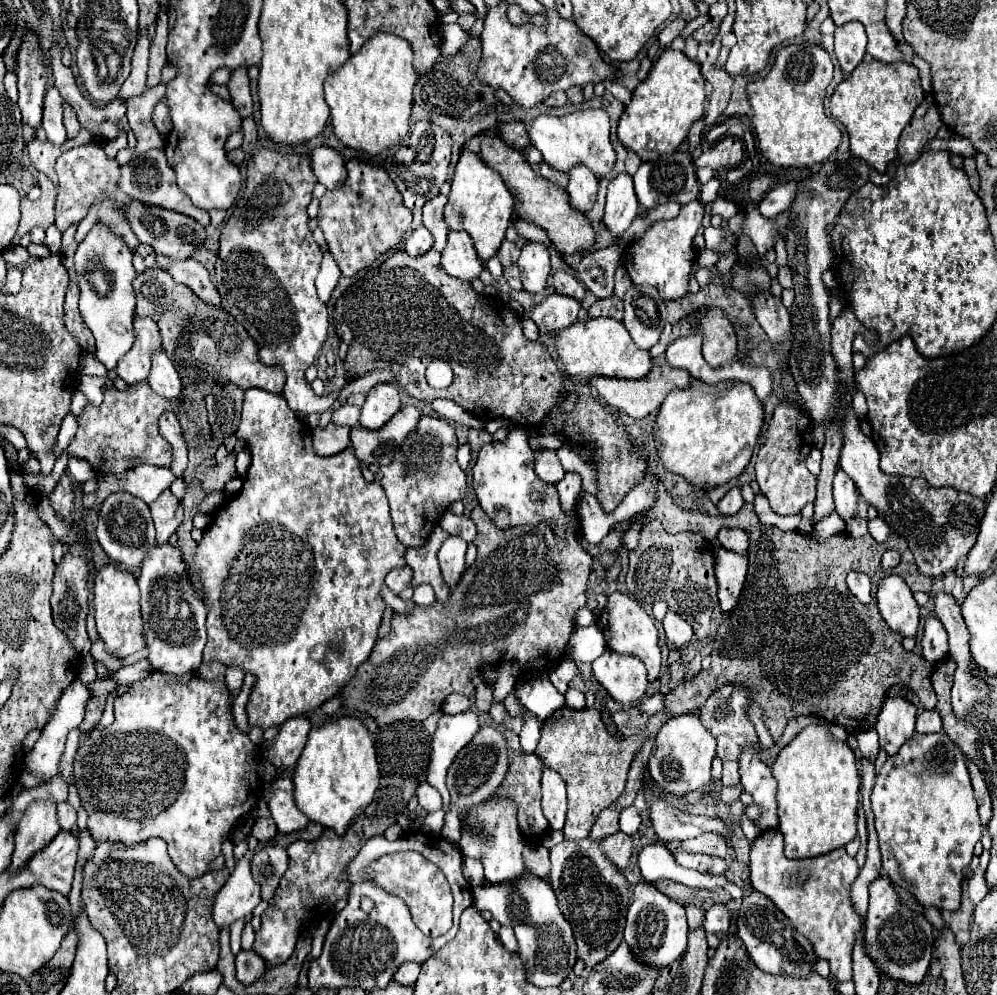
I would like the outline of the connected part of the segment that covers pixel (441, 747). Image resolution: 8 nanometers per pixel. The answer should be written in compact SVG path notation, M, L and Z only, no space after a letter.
M473 710L459 714L441 714L437 722L437 730L431 742L431 762L427 768L427 782L437 788L443 796L443 804L449 804L449 792L445 788L445 774L457 752L469 744L469 740L477 734L479 722Z

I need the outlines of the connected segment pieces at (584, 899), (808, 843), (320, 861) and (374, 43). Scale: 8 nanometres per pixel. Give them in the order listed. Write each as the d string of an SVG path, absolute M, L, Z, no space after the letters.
M593 838L563 840L561 844L553 846L549 854L551 854L551 864L553 864L551 886L557 894L561 912L571 922L571 928L575 932L577 956L585 962L587 968L593 968L595 964L605 960L611 952L615 952L617 946L623 942L625 916L629 910L629 882L625 874L605 856L605 852L601 852L601 840L593 840Z
M805 726L777 756L773 776L779 782L777 814L779 830L785 836L787 858L815 858L857 836L859 770L857 758L847 742L833 738L827 726Z
M359 816L353 822L353 830L347 830L347 834L337 836L333 830L323 830L323 834L313 840L297 840L289 844L287 854L289 854L289 868L285 876L281 878L281 884L275 892L275 896L269 900L267 910L261 914L261 928L255 932L255 944L253 950L265 960L265 964L279 966L289 960L289 956L295 950L295 942L299 938L299 928L305 924L309 912L315 912L315 916L321 916L321 908L331 908L337 900L347 896L347 882L339 882L341 874L347 874L347 864L353 860L357 850L365 844L367 838L375 834L383 834L387 826L391 826L395 818L385 816L385 818L369 818L369 816Z
M375 34L325 80L325 100L331 108L335 136L345 146L361 150L367 156L377 156L383 150L401 144L409 132L413 86L417 78L409 42L395 34Z

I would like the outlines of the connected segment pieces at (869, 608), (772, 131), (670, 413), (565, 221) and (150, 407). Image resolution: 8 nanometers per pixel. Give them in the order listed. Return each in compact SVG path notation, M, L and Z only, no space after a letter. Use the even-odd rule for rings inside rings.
M657 480L657 496L655 502L649 510L643 514L637 514L637 518L631 520L629 530L625 532L623 546L627 550L633 550L639 542L639 534L643 526L651 520L659 520L669 534L677 532L697 532L697 522L713 528L721 526L735 526L743 528L749 532L749 574L747 574L747 584L743 590L743 596L733 612L727 612L723 616L723 622L717 630L717 638L713 642L713 664L711 670L701 670L695 674L691 680L685 684L679 684L673 688L669 694L663 696L665 700L665 710L675 716L675 714L685 714L685 712L697 712L701 704L705 704L707 696L717 690L723 684L735 684L745 688L753 700L763 708L763 722L771 734L771 738L777 742L791 718L811 714L825 718L831 724L841 724L849 730L865 730L875 726L877 714L883 706L883 700L887 698L887 688L893 684L905 684L909 686L921 700L923 708L935 708L937 696L931 686L931 672L933 664L917 656L915 652L907 652L901 646L901 636L893 632L885 620L881 618L877 610L877 602L861 604L857 598L847 594L845 578L851 570L865 572L871 578L871 592L877 590L877 584L887 576L887 574L899 574L903 576L905 582L913 582L913 592L931 592L931 578L919 574L917 564L913 560L913 554L907 548L907 540L893 532L885 544L877 544L869 534L861 538L853 538L849 534L837 534L831 536L823 542L813 540L811 536L803 536L799 532L781 532L775 526L765 526L757 520L757 514L753 512L753 504L745 504L741 512L733 516L709 516L701 512L691 512L683 510L677 506L671 496L663 490L663 482ZM887 548L895 548L901 552L901 562L899 566L891 570L881 570L881 556ZM825 568L829 572L829 580L825 584L819 584L815 574Z
M795 42L787 44L777 52L777 58L771 66L771 72L755 82L749 82L745 92L753 108L753 128L755 138L761 154L775 166L791 168L791 166L813 166L819 162L825 162L841 144L841 130L833 124L831 118L823 112L823 98L827 92L827 86L833 78L833 62L831 56L817 44L809 42Z
M739 380L721 382L715 386L695 382L691 384L691 388L669 392L657 414L653 436L657 444L657 454L667 472L683 476L697 490L709 490L713 486L729 482L731 478L737 478L745 470L757 444L761 426L763 426L763 404L749 384Z
M481 134L481 160L493 168L495 172L501 174L505 186L509 188L509 192L513 194L515 200L515 214L523 220L529 220L533 224L537 224L539 228L543 228L545 232L549 232L549 238L553 240L553 246L557 248L557 252L561 254L581 254L587 252L589 246L595 242L595 230L591 226L591 222L587 220L585 214L575 212L569 204L567 192L559 186L555 186L553 182L549 182L547 178L535 174L529 166L529 162L525 160L523 152L507 146L499 136L489 136L489 134Z
M147 382L127 386L127 390L107 388L103 392L101 406L93 406L87 402L85 410L77 418L79 428L75 438L69 444L69 456L77 456L87 460L97 476L115 474L121 478L125 472L141 466L171 466L173 452L171 444L159 434L159 416L163 412L177 412L181 408L181 400L169 400L155 394Z

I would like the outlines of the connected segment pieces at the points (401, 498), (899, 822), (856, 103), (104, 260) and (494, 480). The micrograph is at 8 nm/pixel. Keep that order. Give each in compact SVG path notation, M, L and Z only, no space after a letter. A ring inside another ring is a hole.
M423 416L415 430L405 438L405 444L395 454L393 462L375 472L375 480L387 494L397 538L409 548L425 546L429 534L439 524L439 516L451 502L465 496L467 482L465 472L457 464L455 428L443 418Z
M945 732L913 734L911 740L907 740L895 756L889 756L879 770L871 792L871 806L883 856L883 872L893 884L909 890L923 906L957 910L961 904L963 874L973 858L973 846L981 838L981 820L963 752L945 738Z
M863 60L833 92L829 100L831 116L837 118L849 134L851 154L861 158L877 172L885 172L887 164L897 158L897 142L903 128L909 124L913 110L923 100L925 92L919 84L919 72L909 62L877 62Z
M99 224L79 244L75 252L75 268L79 274L79 288L81 288L79 310L83 322L95 336L97 358L107 368L113 368L115 362L133 346L133 316L135 316L135 292L131 286L135 278L133 252L127 248L123 238L111 234L103 224ZM97 272L103 272L107 282L91 282L93 274Z
M513 428L505 442L493 442L481 448L477 464L473 468L473 488L477 492L479 504L491 522L505 530L511 526L541 524L547 522L553 526L557 536L565 536L571 528L575 534L581 532L577 512L565 512L559 502L557 486L545 484L533 470L533 450L527 442L527 432L523 428Z

